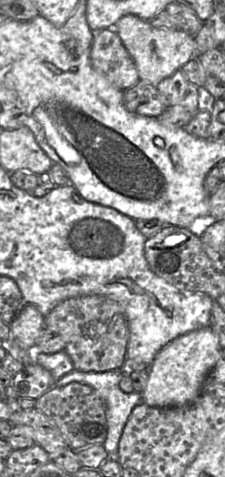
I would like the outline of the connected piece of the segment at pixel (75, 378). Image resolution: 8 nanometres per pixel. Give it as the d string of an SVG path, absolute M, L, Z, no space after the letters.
M122 368L106 372L83 372L73 370L56 381L56 387L77 382L94 388L106 404L107 437L104 448L110 459L115 459L118 444L125 424L132 410L142 403L141 393L125 393L119 383L124 371Z

